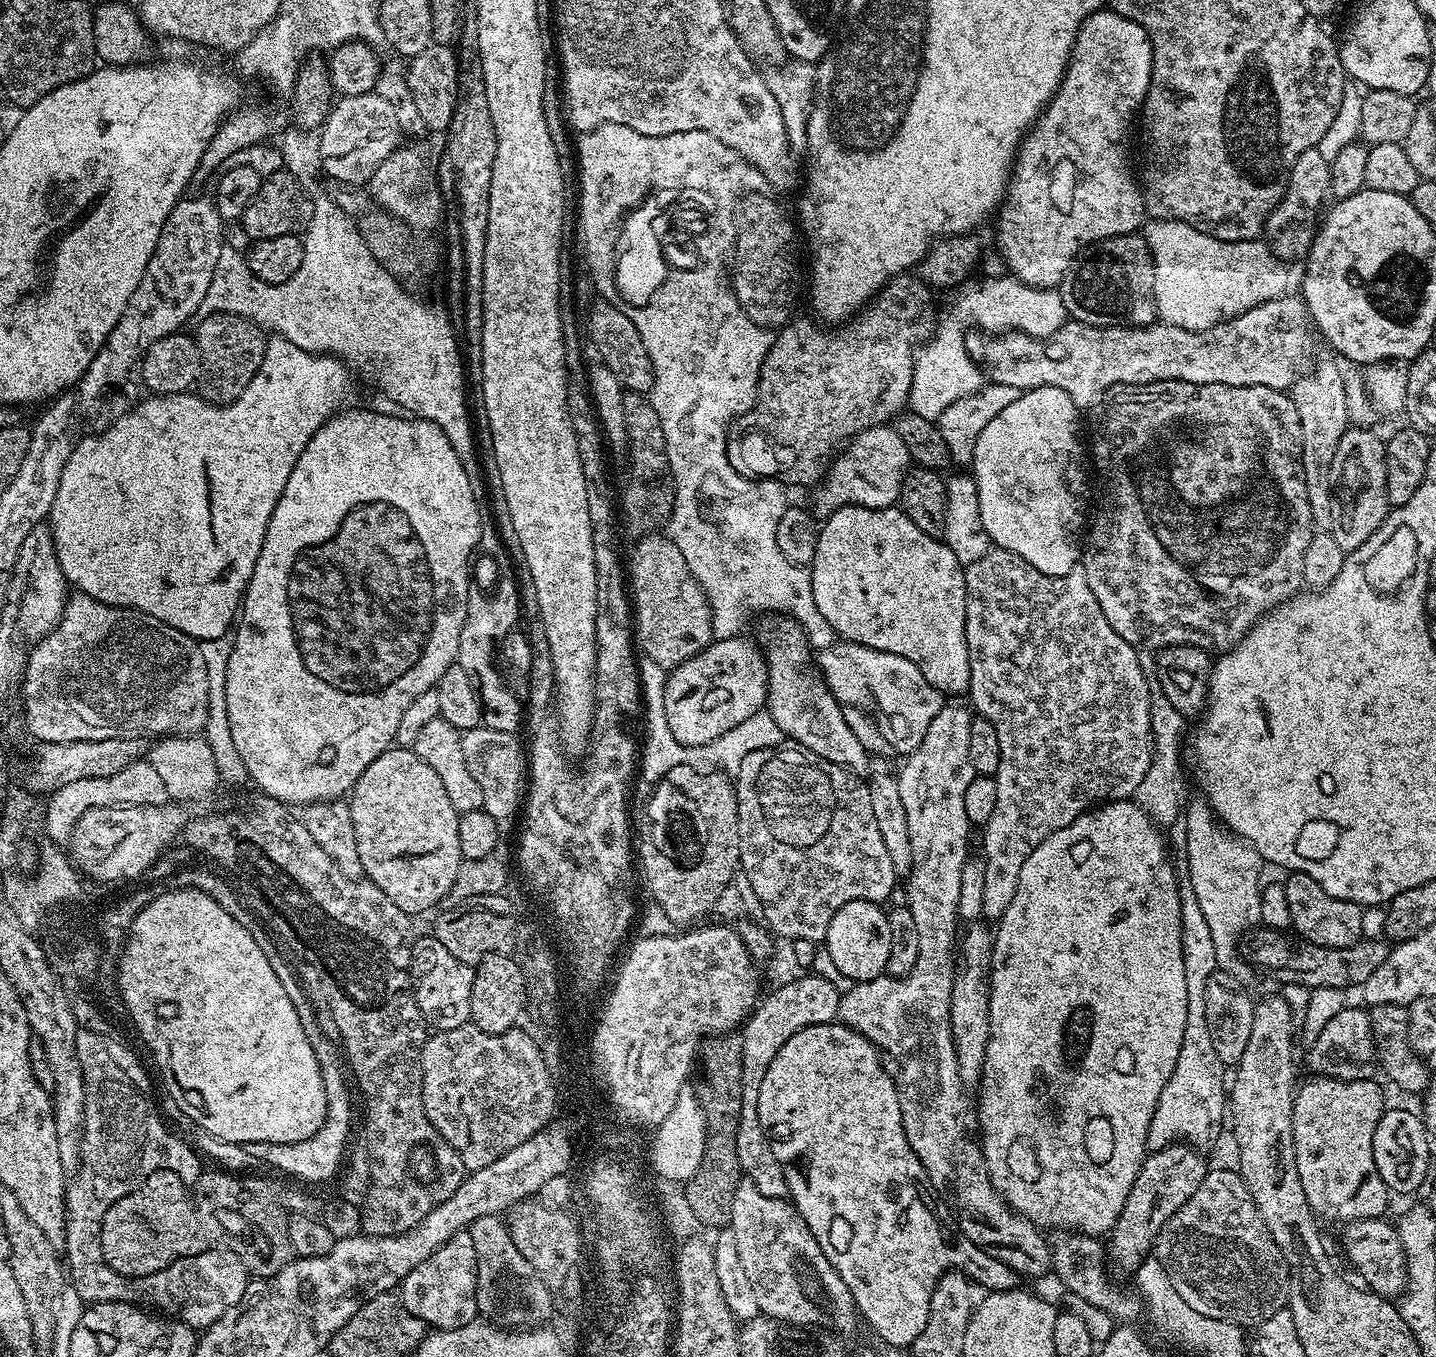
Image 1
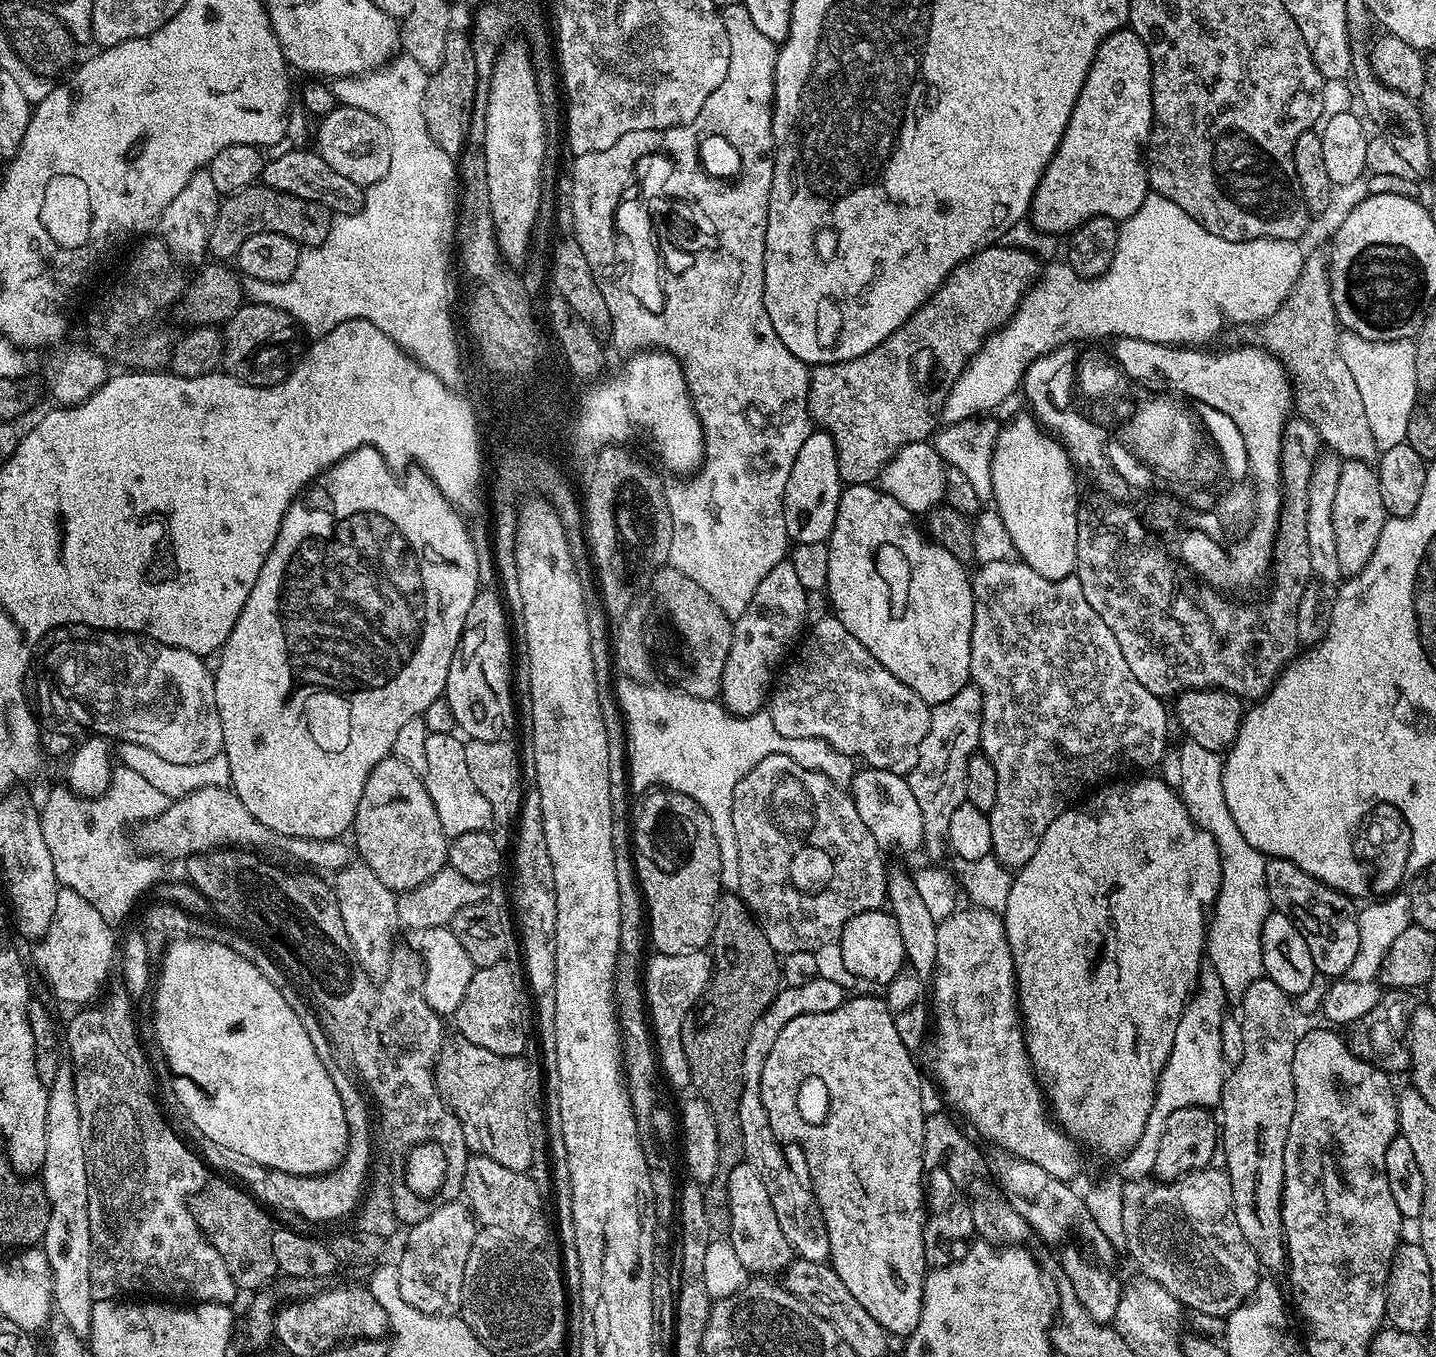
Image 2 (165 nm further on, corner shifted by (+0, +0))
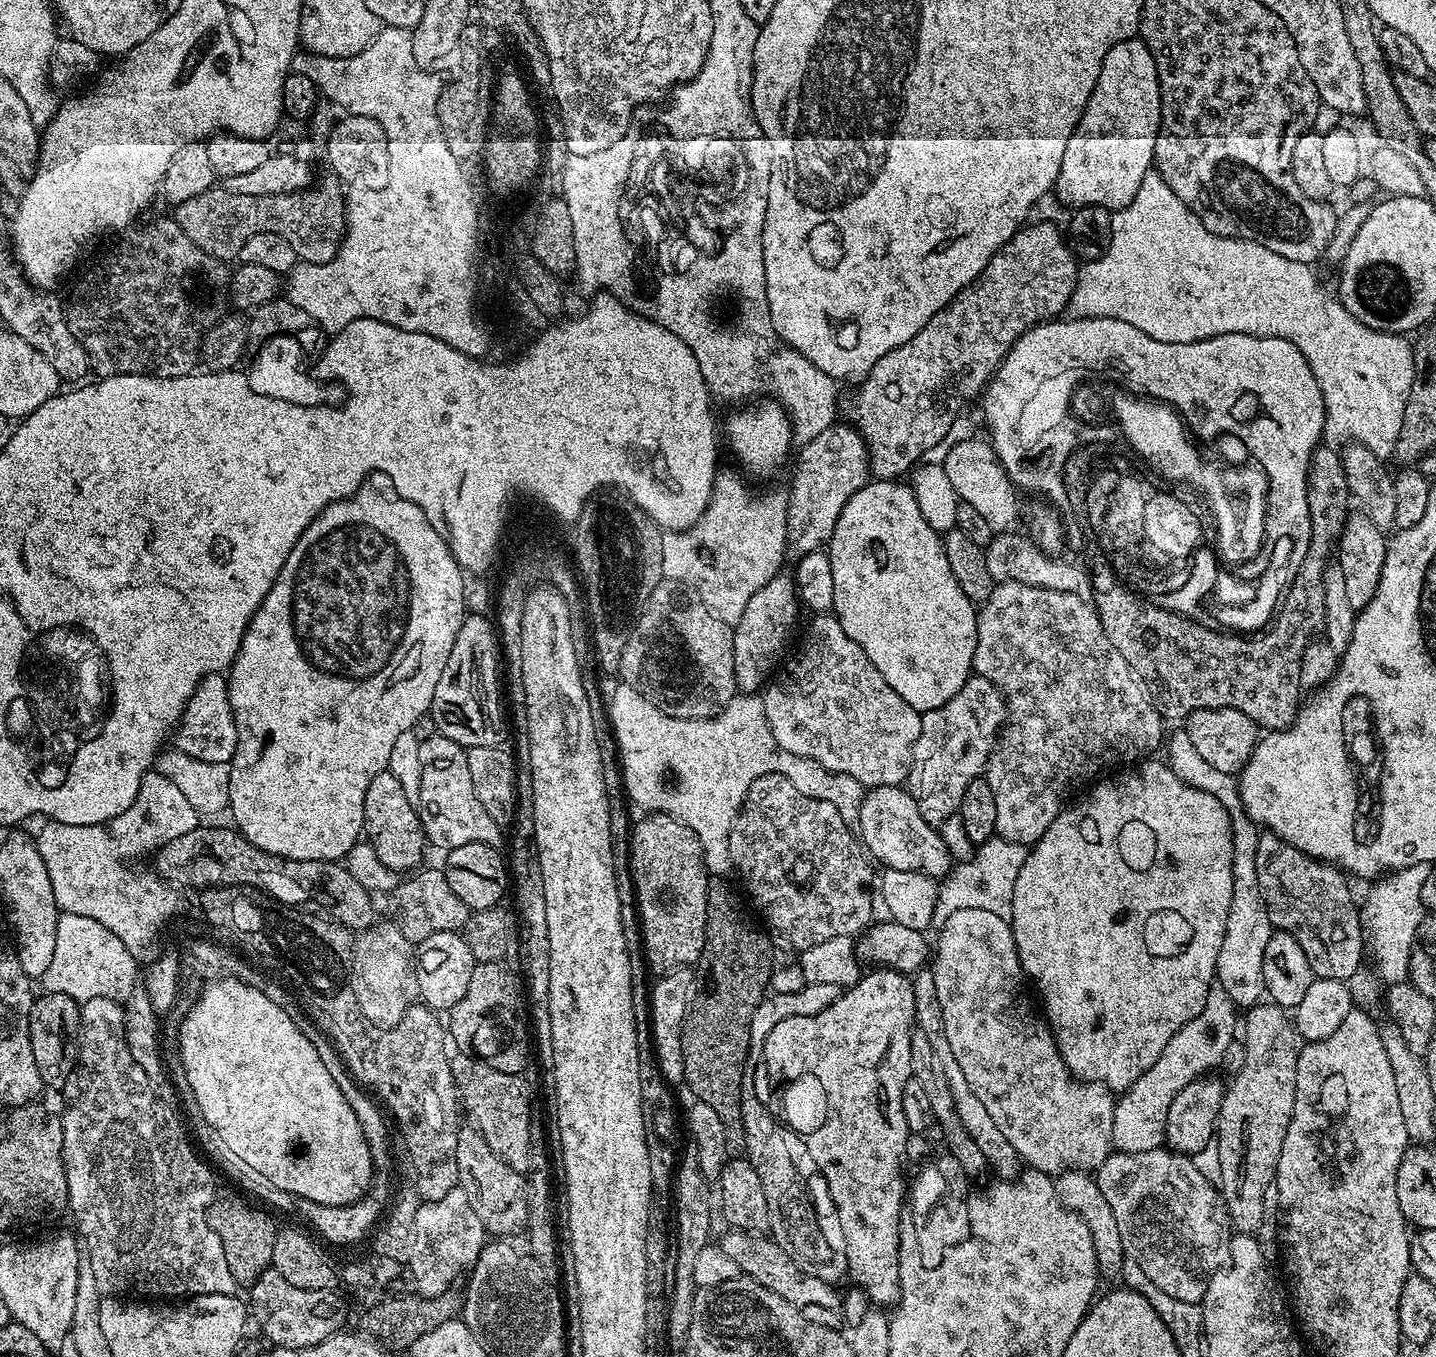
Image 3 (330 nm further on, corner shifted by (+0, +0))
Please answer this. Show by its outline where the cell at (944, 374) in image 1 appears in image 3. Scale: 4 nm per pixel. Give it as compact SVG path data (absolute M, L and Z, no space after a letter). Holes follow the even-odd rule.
M1149 170L1146 174L1146 178L1142 178L1142 186L1138 186L1138 194L1134 194L1134 202L1130 202L1130 206L1116 210L1112 212L1112 237L1110 238L1110 246L1106 250L1106 254L1102 258L1097 260L1087 261L1076 273L1076 285L1074 286L1074 294L1070 298L1067 306L1069 313L1075 314L1077 317L1083 318L1085 316L1101 316L1102 318L1118 318L1118 322L1130 322L1130 326L1134 326L1134 330L1142 330L1142 334L1150 334L1150 338L1158 338L1158 342L1198 342L1199 340L1205 340L1211 336L1221 336L1222 334L1246 334L1247 336L1277 336L1283 340L1288 340L1294 346L1298 346L1300 353L1306 358L1306 362L1310 366L1310 370L1314 374L1316 381L1320 383L1320 389L1322 390L1322 398L1324 399L1324 411L1326 413L1324 418L1324 435L1323 439L1328 442L1336 442L1332 440L1344 440L1343 442L1352 441L1362 446L1369 448L1372 453L1381 458L1391 457L1396 450L1396 439L1398 438L1398 430L1402 426L1402 410L1406 410L1406 398L1410 394L1411 383L1416 378L1415 368L1415 354L1413 352L1413 345L1404 341L1407 340L1403 335L1394 332L1379 332L1374 330L1370 326L1366 326L1362 322L1358 322L1354 318L1354 314L1350 314L1350 310L1346 310L1344 305L1340 303L1339 299L1335 295L1332 296L1328 292L1323 292L1320 289L1320 284L1316 281L1313 265L1303 264L1302 262L1294 262L1290 258L1282 258L1282 254L1274 254L1274 250L1266 250L1266 246L1262 246L1258 242L1250 242L1249 240L1235 240L1229 236L1219 236L1214 234L1210 230L1206 230L1206 226L1202 226L1202 222L1198 222L1198 218L1193 212L1189 210L1181 200L1174 194L1174 190L1170 190L1170 186L1166 186L1166 182L1155 170Z

